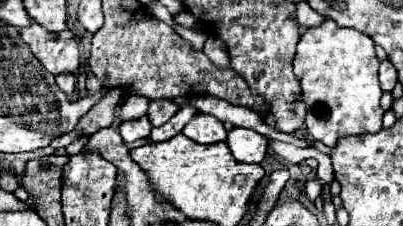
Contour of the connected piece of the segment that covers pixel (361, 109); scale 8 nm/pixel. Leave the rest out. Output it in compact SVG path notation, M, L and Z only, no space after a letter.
M325 19L319 27L305 29L297 43L293 69L301 81L303 101L311 111L305 125L313 139L333 147L337 139L345 135L381 131L383 109L379 99L383 91L379 87L377 67L379 59L375 55L375 43L369 35L339 27L333 19Z

